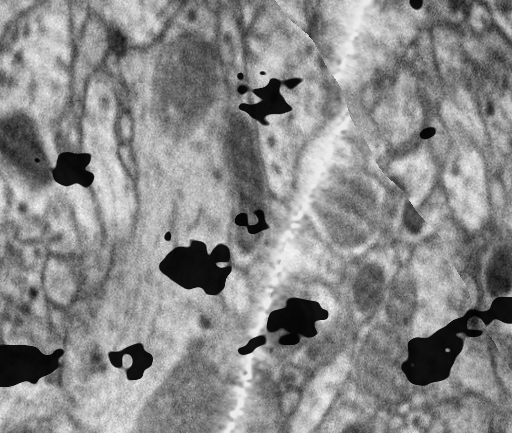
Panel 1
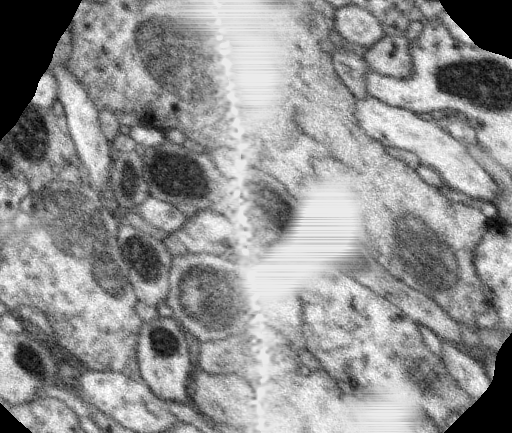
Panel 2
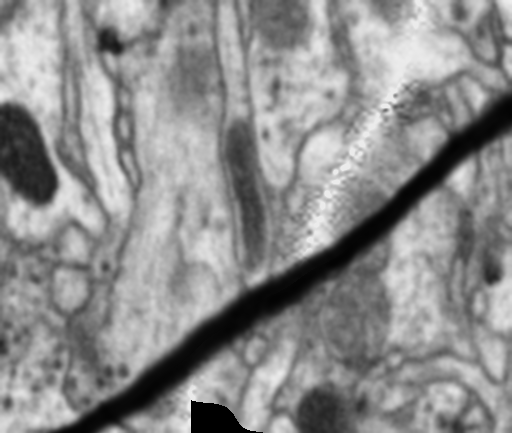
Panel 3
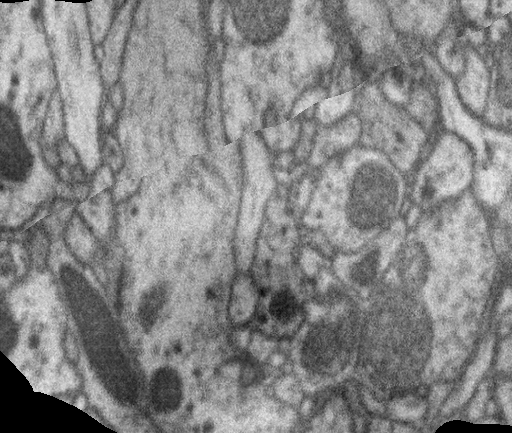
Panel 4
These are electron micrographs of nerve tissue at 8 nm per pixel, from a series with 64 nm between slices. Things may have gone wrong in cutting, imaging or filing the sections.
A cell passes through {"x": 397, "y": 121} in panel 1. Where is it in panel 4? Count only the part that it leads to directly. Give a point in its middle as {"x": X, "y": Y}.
{"x": 426, "y": 109}

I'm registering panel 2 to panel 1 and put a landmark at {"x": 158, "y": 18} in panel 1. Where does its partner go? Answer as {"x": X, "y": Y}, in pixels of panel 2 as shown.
{"x": 489, "y": 272}

